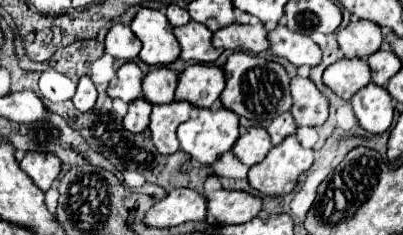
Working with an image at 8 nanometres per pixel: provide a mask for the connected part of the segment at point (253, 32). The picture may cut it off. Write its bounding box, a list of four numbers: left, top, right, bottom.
[212,22,270,54]

